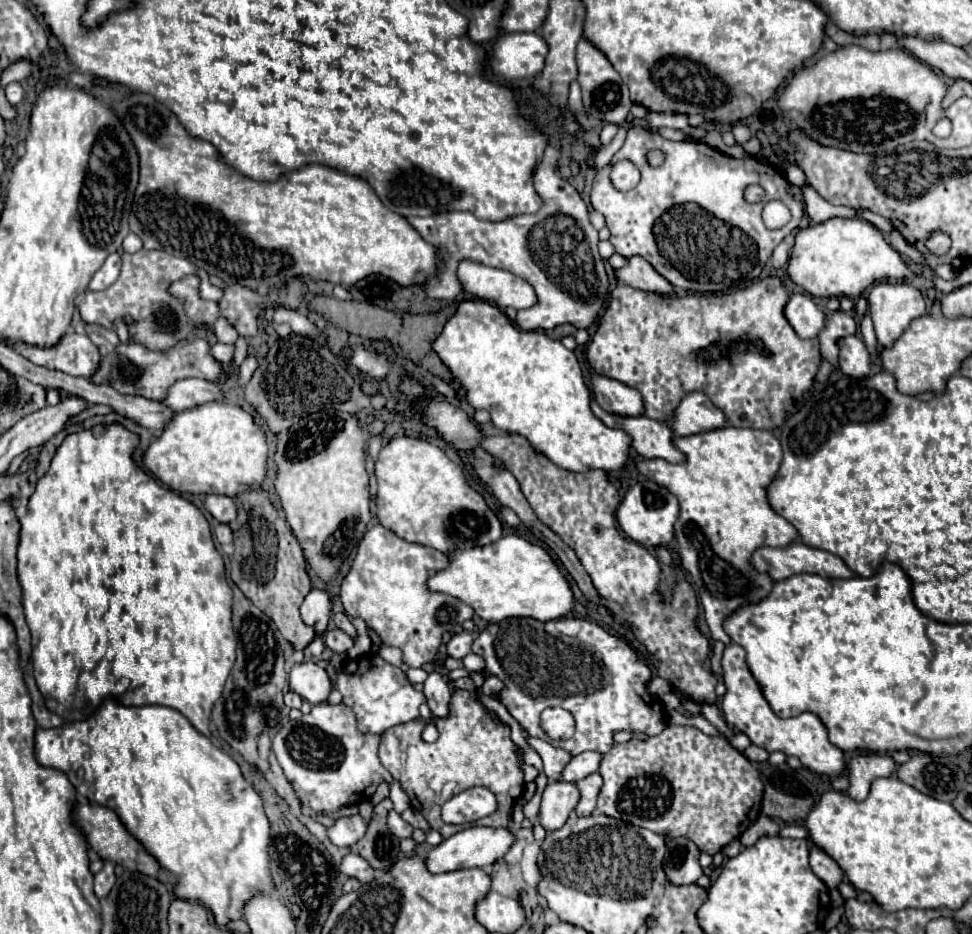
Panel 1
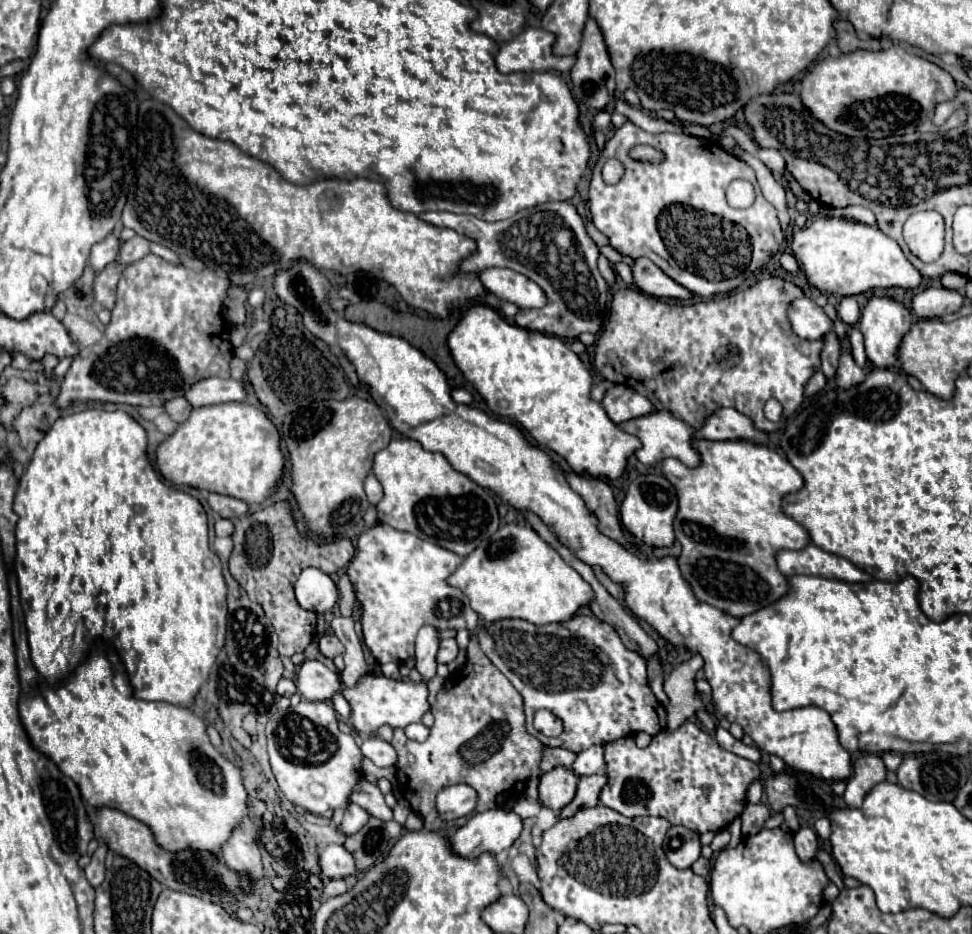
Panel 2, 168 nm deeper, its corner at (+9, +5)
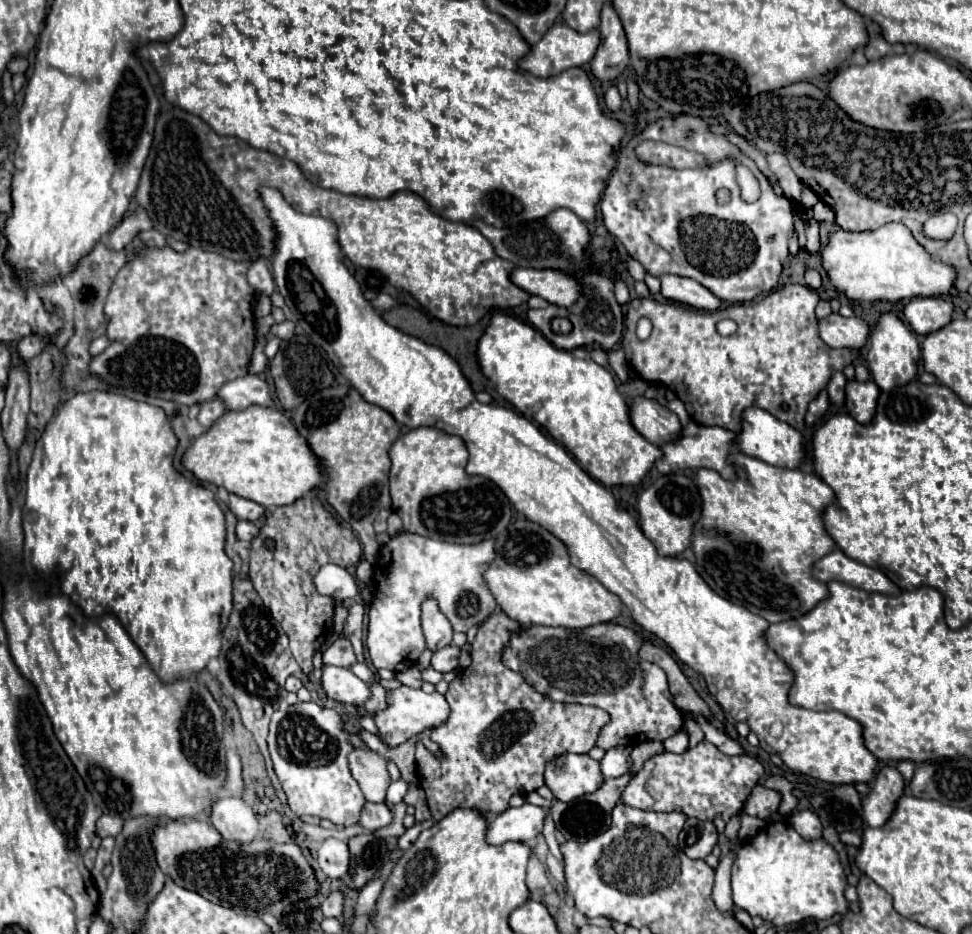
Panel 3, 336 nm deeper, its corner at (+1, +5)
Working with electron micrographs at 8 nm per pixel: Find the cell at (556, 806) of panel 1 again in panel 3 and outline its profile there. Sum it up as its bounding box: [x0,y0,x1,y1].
[545,754,603,802]

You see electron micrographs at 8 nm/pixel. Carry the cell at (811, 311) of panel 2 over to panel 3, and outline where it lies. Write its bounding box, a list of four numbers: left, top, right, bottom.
[819,314,869,348]

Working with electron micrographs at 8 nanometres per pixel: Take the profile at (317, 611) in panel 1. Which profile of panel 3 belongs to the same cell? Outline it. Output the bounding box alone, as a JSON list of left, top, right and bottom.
[313,564,357,602]

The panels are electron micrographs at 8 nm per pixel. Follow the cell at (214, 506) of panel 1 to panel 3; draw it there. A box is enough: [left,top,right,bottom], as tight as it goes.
[229,494,265,522]

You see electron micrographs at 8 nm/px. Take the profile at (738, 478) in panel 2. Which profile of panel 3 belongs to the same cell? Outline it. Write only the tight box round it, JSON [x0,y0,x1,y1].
[691,450,837,622]

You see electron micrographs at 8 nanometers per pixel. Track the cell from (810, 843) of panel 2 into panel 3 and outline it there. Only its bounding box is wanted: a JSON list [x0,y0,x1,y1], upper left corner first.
[791,810,823,840]

